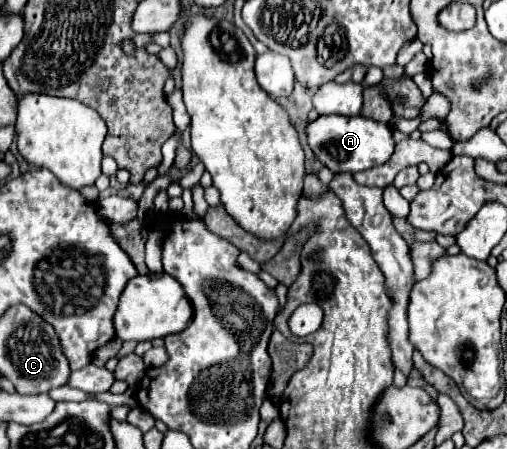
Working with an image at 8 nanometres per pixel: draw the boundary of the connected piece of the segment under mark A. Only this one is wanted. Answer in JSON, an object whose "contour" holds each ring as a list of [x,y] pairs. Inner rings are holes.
{"contour":[[[319,116],[307,128],[307,140],[313,154],[325,162],[331,172],[361,172],[385,164],[395,150],[389,124],[369,120],[365,116]]]}

